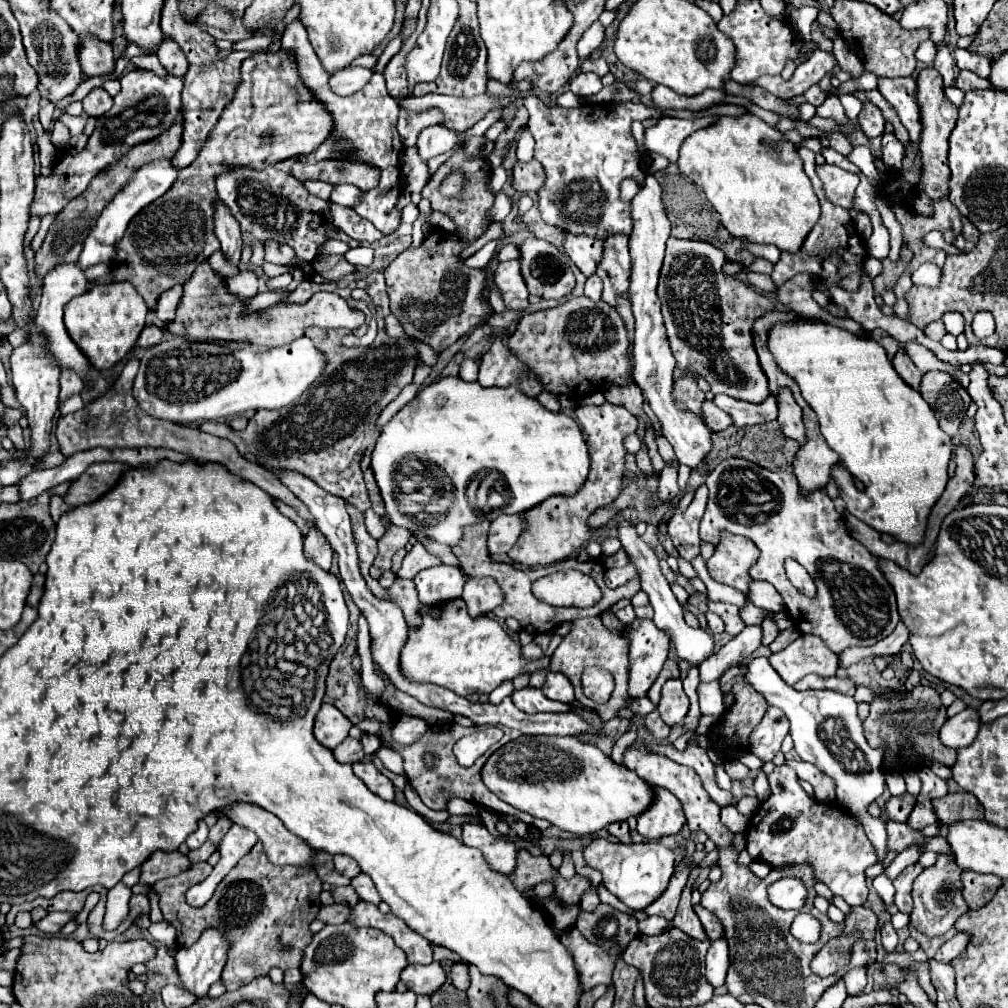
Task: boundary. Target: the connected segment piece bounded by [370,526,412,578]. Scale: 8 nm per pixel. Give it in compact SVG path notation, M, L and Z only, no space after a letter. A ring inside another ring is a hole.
M388 526L388 530L384 532L384 536L378 540L378 556L370 568L370 576L380 578L382 572L390 570L390 560L394 556L394 552L402 546L408 544L410 540L410 530L406 528L396 528L396 526Z

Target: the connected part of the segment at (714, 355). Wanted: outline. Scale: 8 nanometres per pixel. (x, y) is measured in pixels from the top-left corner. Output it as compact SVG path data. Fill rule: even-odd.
M670 238L658 284L662 316L676 366L684 374L704 378L714 394L726 394L758 404L770 394L770 390L766 374L762 374L758 356L754 354L750 322L754 322L754 314L774 310L774 304L752 286L728 276L722 270L724 264L724 252L712 244Z

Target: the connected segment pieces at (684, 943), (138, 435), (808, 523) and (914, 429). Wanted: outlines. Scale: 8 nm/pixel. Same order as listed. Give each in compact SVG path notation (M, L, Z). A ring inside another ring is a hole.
M678 928L660 936L638 936L638 970L644 974L648 1006L698 1006L714 996L704 974L704 956L710 940L694 940Z
M130 354L120 378L114 382L114 386L108 394L94 400L84 410L62 416L58 420L56 438L58 438L62 454L72 456L74 452L90 450L90 448L96 448L96 446L102 446L102 448L168 448L168 450L188 454L188 456L192 456L200 462L206 462L206 460L208 462L220 462L226 468L230 468L232 474L254 482L264 492L272 494L276 500L282 500L290 506L296 506L298 512L302 514L302 518L306 518L310 522L310 526L314 526L314 520L310 518L310 512L306 510L306 506L302 502L298 502L294 498L294 494L290 494L290 490L286 486L282 486L282 482L274 474L270 474L260 464L254 464L254 462L242 458L242 454L238 454L236 446L230 440L210 436L210 434L202 432L200 428L188 428L188 426L180 426L180 424L174 424L174 422L162 422L158 418L152 418L152 416L144 414L132 398L132 382L134 382L136 372L138 372L138 358L134 358L134 354Z
M744 458L722 460L712 472L708 472L706 486L710 494L706 512L700 520L700 538L710 544L718 544L722 530L730 530L732 534L750 538L760 550L760 558L756 566L750 568L750 576L754 580L766 580L774 584L774 588L784 596L788 608L786 612L790 614L792 622L798 626L800 632L820 636L828 644L828 648L836 654L840 654L850 646L872 646L874 642L892 634L892 630L900 622L892 586L878 570L876 558L856 538L850 536L844 518L834 510L834 504L824 490L804 498L798 494L798 484L792 472L772 472ZM786 558L794 558L808 570L818 588L814 598L806 598L792 588L784 572Z
M794 318L778 322L768 330L768 350L778 368L796 380L804 400L818 416L820 430L828 446L852 472L850 474L840 462L832 466L832 478L838 484L840 498L846 502L848 512L868 526L896 536L898 540L914 544L922 542L930 508L942 496L948 482L946 468L950 462L952 440L940 430L930 404L920 396L920 392L902 382L882 344L872 338L860 338L824 320ZM852 476L866 486L866 491L854 486Z

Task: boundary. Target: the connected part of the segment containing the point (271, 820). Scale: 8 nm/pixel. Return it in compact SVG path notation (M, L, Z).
M234 802L234 804L228 804L224 808L220 808L218 812L214 812L218 818L228 818L248 830L252 830L258 840L264 844L264 852L268 856L268 860L276 866L288 866L288 864L294 864L294 866L312 866L314 868L314 862L312 862L312 848L306 846L306 842L302 842L302 838L290 834L282 822L278 818L274 818L274 814L266 812L266 810L260 810L260 806L254 806L250 802Z

